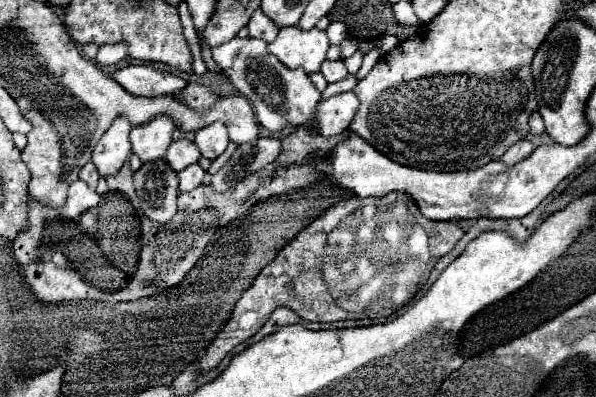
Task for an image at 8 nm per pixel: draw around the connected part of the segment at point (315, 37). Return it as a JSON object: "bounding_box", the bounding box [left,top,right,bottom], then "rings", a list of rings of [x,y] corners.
{"bounding_box":[269,28,327,74],"rings":[[[281,28],[269,44],[269,54],[275,54],[287,68],[303,68],[305,74],[313,74],[319,72],[327,48],[327,34],[319,28]]]}

